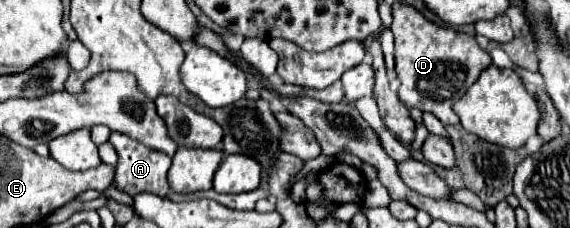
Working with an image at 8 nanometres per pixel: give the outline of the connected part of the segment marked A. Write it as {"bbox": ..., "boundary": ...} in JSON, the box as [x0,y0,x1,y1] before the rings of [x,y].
{"bbox":[109,132,171,198],"boundary":[[[111,132],[111,138],[109,142],[115,146],[117,154],[119,154],[119,162],[117,162],[117,172],[115,172],[115,188],[129,194],[129,196],[135,196],[135,194],[143,194],[143,192],[151,192],[151,194],[157,194],[161,198],[169,196],[169,184],[167,184],[167,166],[171,166],[171,158],[163,152],[157,152],[157,150],[151,150],[139,142],[135,142],[133,138],[121,134],[121,132]]]}

